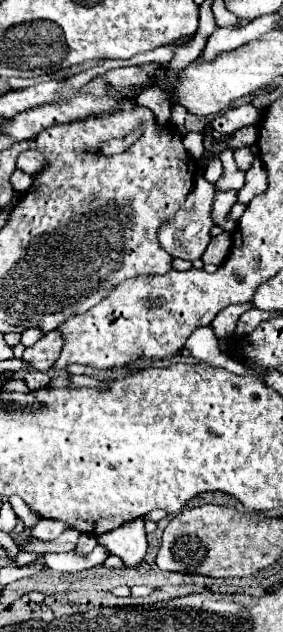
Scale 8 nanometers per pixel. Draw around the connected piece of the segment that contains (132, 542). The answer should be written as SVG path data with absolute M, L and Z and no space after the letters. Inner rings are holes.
M140 518L124 524L122 528L116 528L112 534L98 536L96 540L104 544L110 550L110 554L120 556L126 567L138 566L148 548L144 522Z

